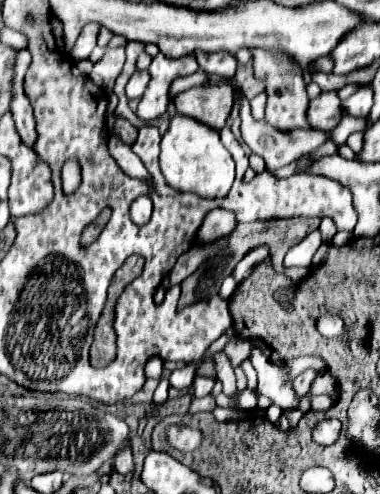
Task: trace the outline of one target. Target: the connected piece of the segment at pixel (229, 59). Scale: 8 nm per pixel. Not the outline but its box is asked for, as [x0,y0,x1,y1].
[196,52,238,76]

